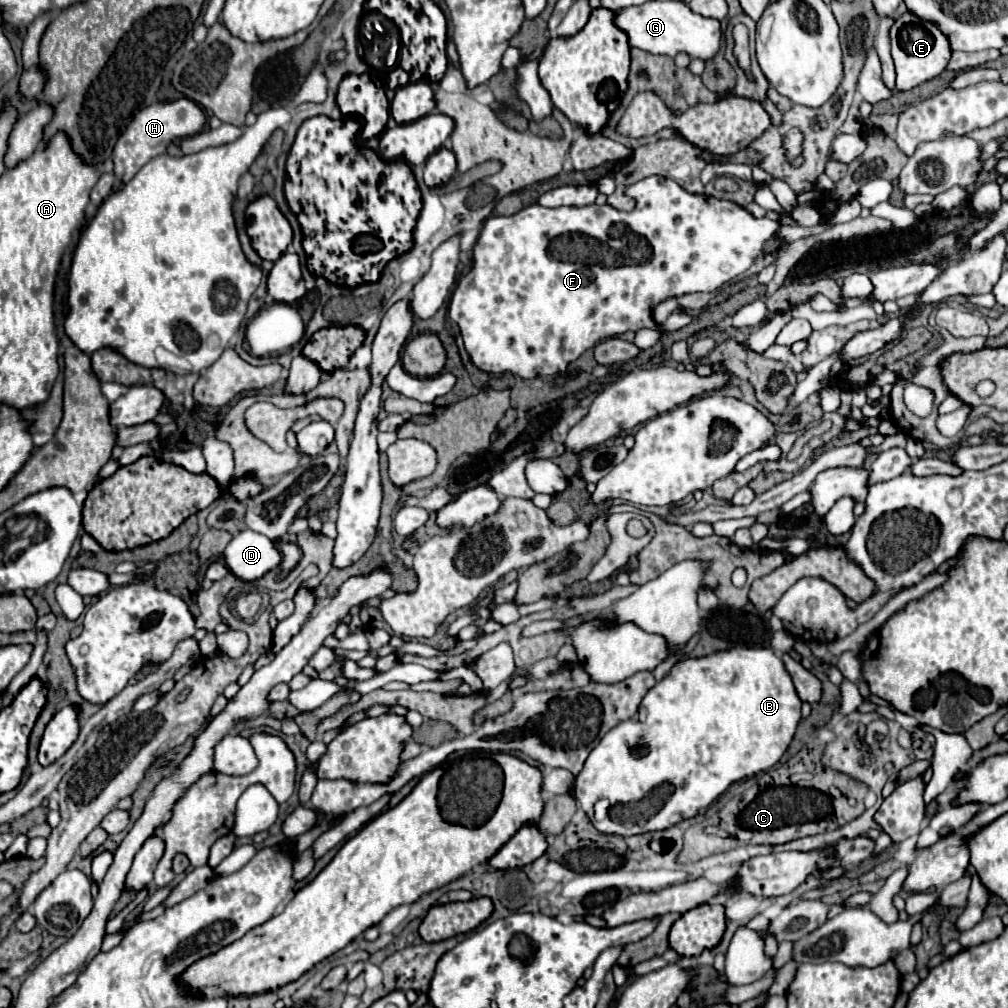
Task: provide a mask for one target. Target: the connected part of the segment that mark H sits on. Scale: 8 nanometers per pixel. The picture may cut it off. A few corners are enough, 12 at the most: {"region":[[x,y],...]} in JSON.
{"region":[[155,102],[115,144],[115,176],[129,182],[175,138],[201,132],[203,110]]}

